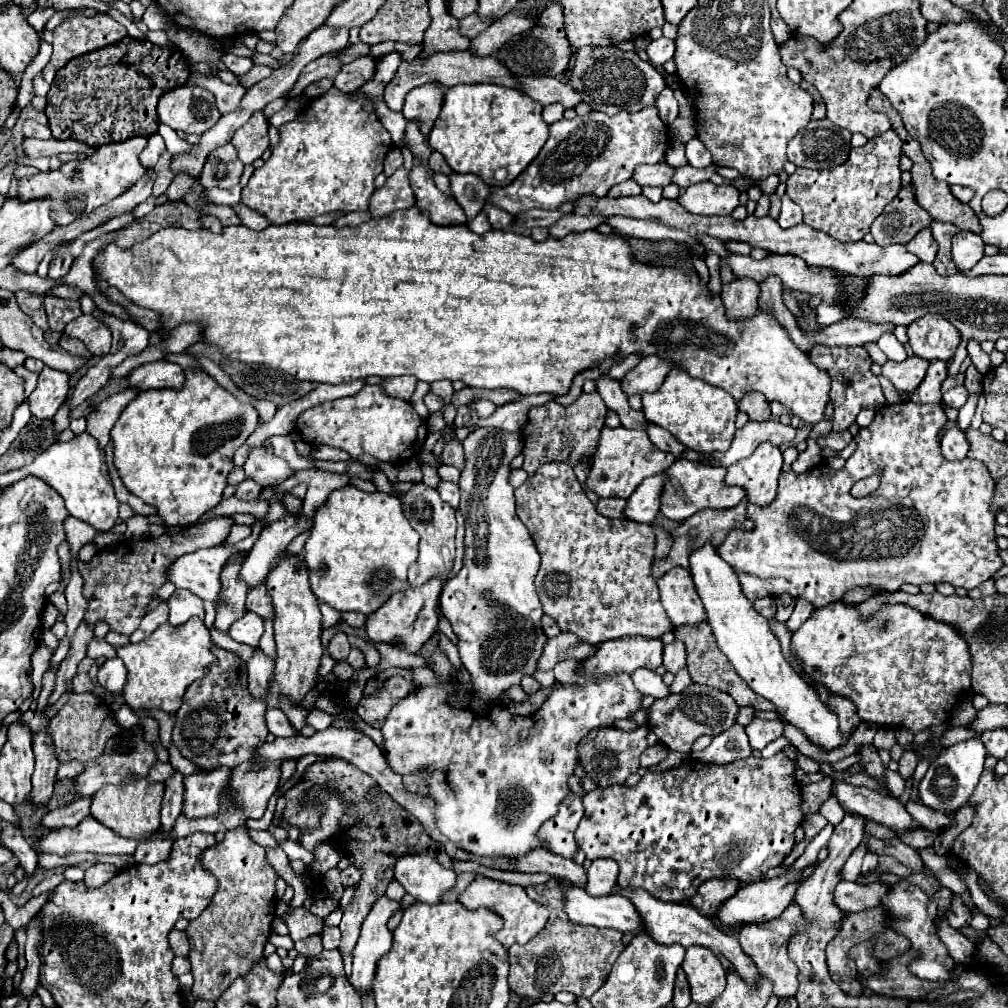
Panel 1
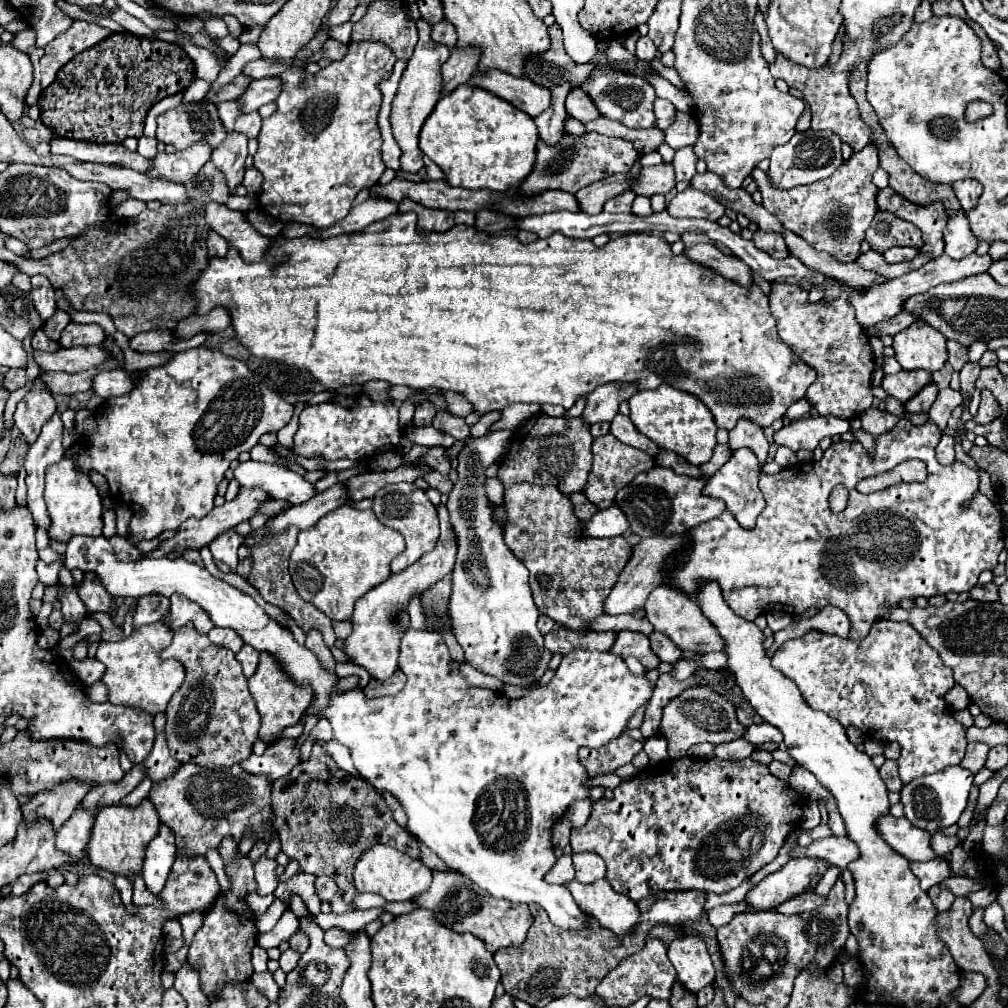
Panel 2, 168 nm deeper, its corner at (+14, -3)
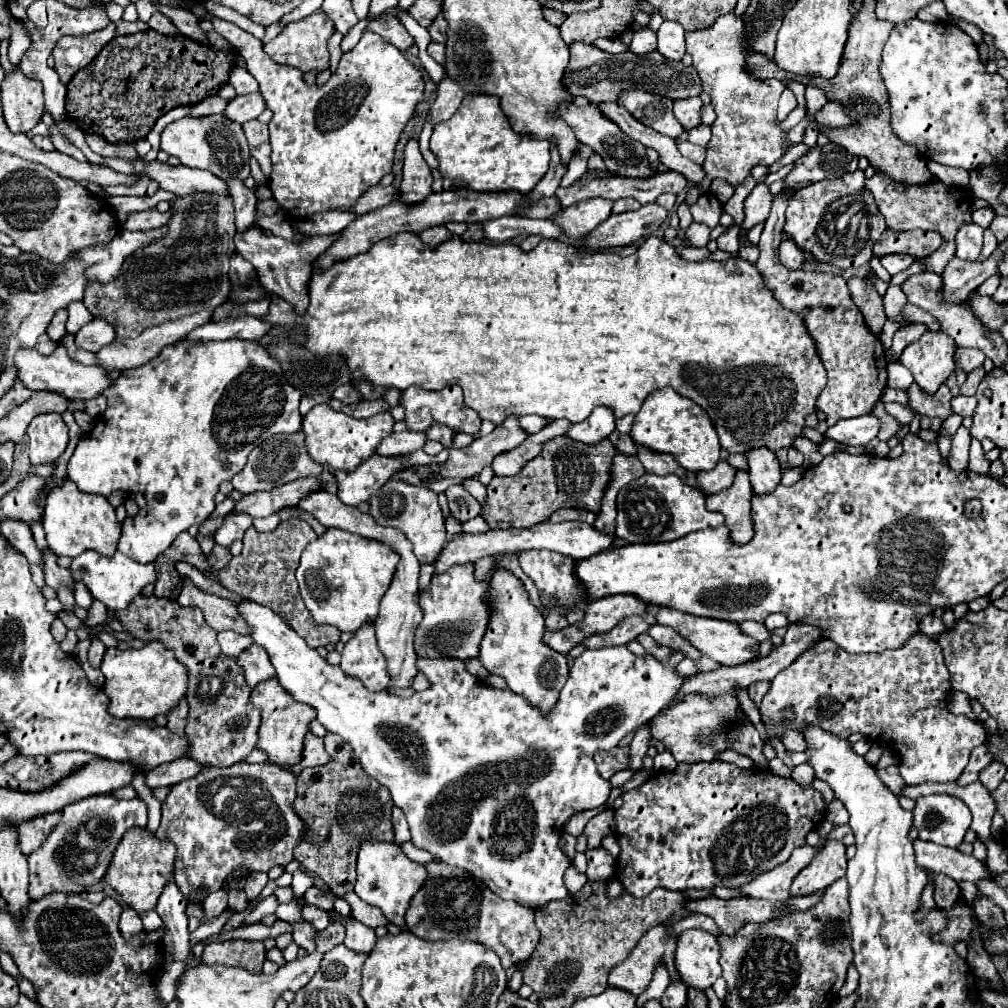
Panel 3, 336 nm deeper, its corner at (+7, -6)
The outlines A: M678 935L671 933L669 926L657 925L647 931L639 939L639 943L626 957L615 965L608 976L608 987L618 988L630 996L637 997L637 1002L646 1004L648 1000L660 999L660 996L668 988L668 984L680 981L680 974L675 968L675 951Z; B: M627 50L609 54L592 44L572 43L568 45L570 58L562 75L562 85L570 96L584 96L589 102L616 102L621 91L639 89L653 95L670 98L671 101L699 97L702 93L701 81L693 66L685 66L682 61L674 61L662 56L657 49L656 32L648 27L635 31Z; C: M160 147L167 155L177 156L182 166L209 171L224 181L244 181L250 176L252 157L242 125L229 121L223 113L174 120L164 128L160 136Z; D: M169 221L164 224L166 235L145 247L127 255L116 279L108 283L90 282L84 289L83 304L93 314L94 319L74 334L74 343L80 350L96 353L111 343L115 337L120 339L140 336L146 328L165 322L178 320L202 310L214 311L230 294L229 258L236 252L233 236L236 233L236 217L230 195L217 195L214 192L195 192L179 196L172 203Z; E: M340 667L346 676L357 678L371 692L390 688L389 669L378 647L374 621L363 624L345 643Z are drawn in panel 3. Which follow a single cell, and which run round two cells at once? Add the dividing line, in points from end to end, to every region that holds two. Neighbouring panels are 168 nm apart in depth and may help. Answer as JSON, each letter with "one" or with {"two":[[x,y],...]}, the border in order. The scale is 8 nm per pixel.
{"A":{"two":[[670,982],[666,969],[660,966],[653,973],[647,987],[638,997]]},"B":{"two":[[655,49],[646,54],[637,54],[627,50]]},"C":"one","D":{"two":[[94,318],[100,317],[105,319],[114,328],[116,336]]},"E":"one"}

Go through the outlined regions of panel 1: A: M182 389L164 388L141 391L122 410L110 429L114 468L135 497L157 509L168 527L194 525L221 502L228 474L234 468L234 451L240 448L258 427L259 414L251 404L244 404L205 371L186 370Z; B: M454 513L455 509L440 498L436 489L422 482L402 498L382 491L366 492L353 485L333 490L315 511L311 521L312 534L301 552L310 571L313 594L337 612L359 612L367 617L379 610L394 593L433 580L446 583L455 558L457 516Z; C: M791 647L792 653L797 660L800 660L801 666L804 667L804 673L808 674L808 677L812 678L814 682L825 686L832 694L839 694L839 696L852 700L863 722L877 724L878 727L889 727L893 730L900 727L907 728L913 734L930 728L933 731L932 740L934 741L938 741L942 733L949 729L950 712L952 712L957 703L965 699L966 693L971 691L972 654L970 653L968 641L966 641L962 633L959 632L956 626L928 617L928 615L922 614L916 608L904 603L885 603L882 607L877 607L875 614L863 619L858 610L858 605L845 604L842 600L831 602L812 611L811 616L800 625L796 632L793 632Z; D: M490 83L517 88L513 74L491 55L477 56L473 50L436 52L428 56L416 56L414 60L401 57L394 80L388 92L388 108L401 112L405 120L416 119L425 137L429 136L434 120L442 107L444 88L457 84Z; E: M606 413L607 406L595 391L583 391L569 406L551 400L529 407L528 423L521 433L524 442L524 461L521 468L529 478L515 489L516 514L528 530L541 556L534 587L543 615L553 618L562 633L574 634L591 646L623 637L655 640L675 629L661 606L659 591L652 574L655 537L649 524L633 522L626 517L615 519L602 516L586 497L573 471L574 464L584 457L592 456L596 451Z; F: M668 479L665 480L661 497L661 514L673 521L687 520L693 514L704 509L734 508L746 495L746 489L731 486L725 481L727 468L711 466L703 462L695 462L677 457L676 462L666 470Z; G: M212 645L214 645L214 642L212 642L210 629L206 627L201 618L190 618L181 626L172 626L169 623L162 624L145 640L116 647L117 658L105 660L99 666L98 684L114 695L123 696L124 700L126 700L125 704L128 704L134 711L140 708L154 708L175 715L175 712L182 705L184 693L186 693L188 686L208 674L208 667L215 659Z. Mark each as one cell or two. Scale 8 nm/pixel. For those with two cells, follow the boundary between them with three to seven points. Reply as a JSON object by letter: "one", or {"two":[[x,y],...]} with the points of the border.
{"A":"one","B":{"two":[[401,498],[403,514],[419,536],[417,558],[406,572],[409,586]]},"C":"one","D":{"two":[[443,88],[438,82],[417,85],[404,97],[401,111]]},"E":{"two":[[574,463],[566,460],[548,461],[529,477]]},"F":"one","G":{"two":[[117,658],[123,662],[126,669],[126,679],[120,692],[121,694]]}}

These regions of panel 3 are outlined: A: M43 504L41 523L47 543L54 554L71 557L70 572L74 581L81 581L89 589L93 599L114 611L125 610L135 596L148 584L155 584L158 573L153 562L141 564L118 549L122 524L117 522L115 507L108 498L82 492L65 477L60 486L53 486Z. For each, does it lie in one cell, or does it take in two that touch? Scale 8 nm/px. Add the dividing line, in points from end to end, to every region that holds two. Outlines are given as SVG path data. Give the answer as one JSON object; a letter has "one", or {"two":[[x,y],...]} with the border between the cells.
{"A":{"two":[[118,549],[110,556],[103,555],[89,548],[72,558]]}}

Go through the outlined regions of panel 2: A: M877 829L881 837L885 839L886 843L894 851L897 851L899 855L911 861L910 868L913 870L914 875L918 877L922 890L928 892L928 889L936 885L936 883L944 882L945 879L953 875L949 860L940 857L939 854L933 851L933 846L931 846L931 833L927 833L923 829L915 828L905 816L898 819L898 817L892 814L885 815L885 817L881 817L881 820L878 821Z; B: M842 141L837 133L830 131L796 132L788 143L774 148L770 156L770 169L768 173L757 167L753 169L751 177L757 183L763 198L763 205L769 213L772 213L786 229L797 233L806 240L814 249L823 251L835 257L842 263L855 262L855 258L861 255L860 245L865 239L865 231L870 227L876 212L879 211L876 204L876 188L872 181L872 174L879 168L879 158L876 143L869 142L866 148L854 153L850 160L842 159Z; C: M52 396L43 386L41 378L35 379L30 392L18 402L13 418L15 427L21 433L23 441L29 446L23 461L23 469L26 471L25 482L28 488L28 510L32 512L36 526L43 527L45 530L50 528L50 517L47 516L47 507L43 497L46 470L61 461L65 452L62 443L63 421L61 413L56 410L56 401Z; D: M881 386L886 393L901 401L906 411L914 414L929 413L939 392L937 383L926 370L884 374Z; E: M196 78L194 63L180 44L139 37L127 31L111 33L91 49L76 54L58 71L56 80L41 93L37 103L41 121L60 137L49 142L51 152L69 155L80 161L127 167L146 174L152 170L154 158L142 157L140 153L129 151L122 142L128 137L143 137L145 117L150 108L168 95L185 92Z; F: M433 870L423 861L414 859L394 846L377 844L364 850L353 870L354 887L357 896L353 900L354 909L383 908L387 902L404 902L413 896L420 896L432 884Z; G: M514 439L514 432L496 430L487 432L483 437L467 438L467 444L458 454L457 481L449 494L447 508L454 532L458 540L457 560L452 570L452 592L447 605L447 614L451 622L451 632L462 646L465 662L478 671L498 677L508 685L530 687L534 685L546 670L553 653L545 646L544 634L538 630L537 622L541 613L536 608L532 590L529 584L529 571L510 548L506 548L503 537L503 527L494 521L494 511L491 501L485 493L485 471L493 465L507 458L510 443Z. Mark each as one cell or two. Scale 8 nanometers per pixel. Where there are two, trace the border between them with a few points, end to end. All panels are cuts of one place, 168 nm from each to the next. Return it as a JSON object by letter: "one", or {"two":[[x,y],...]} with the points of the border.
{"A":{"two":[[939,857],[925,860],[911,862]]},"B":{"two":[[845,161],[825,179],[786,189],[771,185],[766,173]]},"C":{"two":[[56,411],[40,429],[35,441],[28,445]]},"D":{"two":[[932,382],[926,384],[904,404]]},"E":{"two":[[60,138],[76,138],[93,142],[118,142],[121,144]]},"F":{"two":[[357,894],[360,892],[373,892],[387,901]]},"G":"one"}

